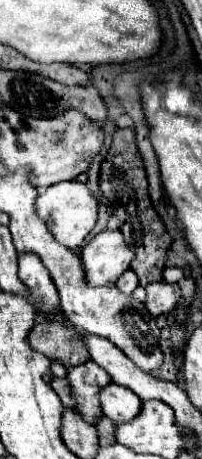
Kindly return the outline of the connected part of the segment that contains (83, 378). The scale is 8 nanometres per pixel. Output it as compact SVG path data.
M89 360L77 368L73 366L73 370L67 370L67 378L73 398L77 400L75 410L85 418L85 422L93 424L95 418L101 416L97 392L101 390L101 386L107 386L111 382L111 376Z

